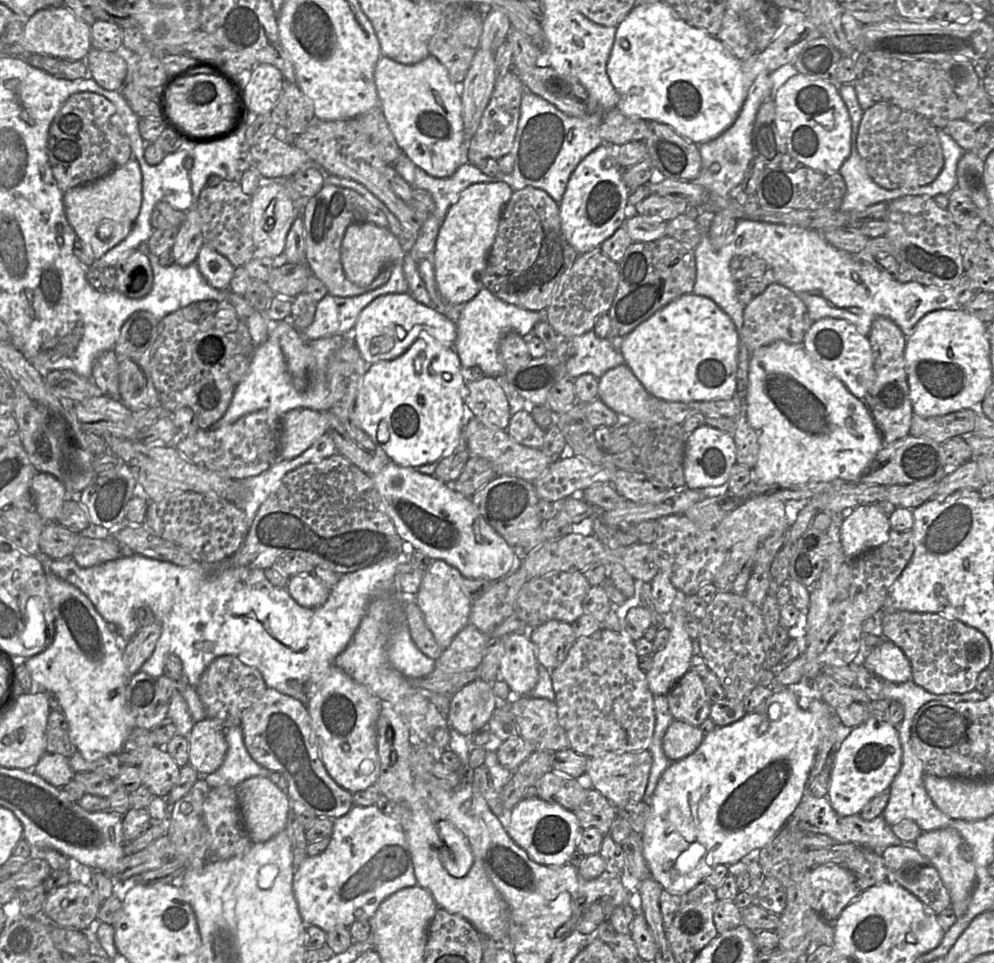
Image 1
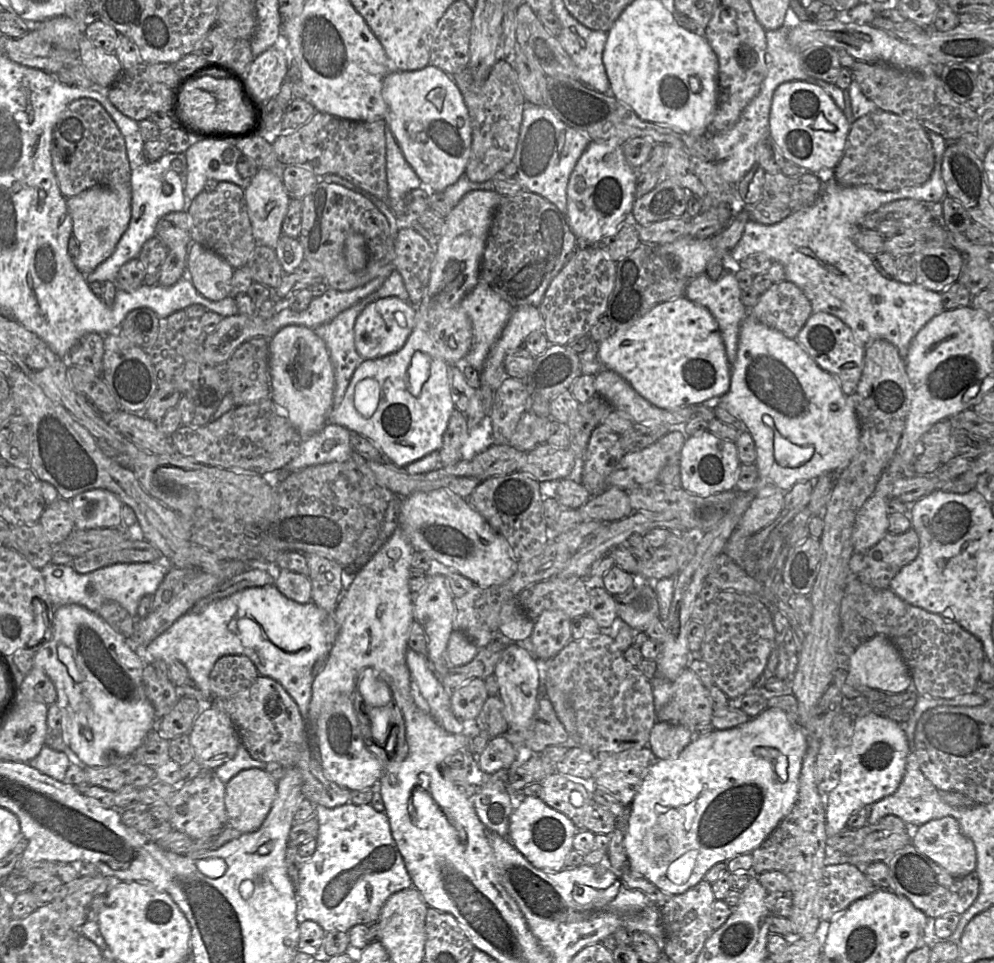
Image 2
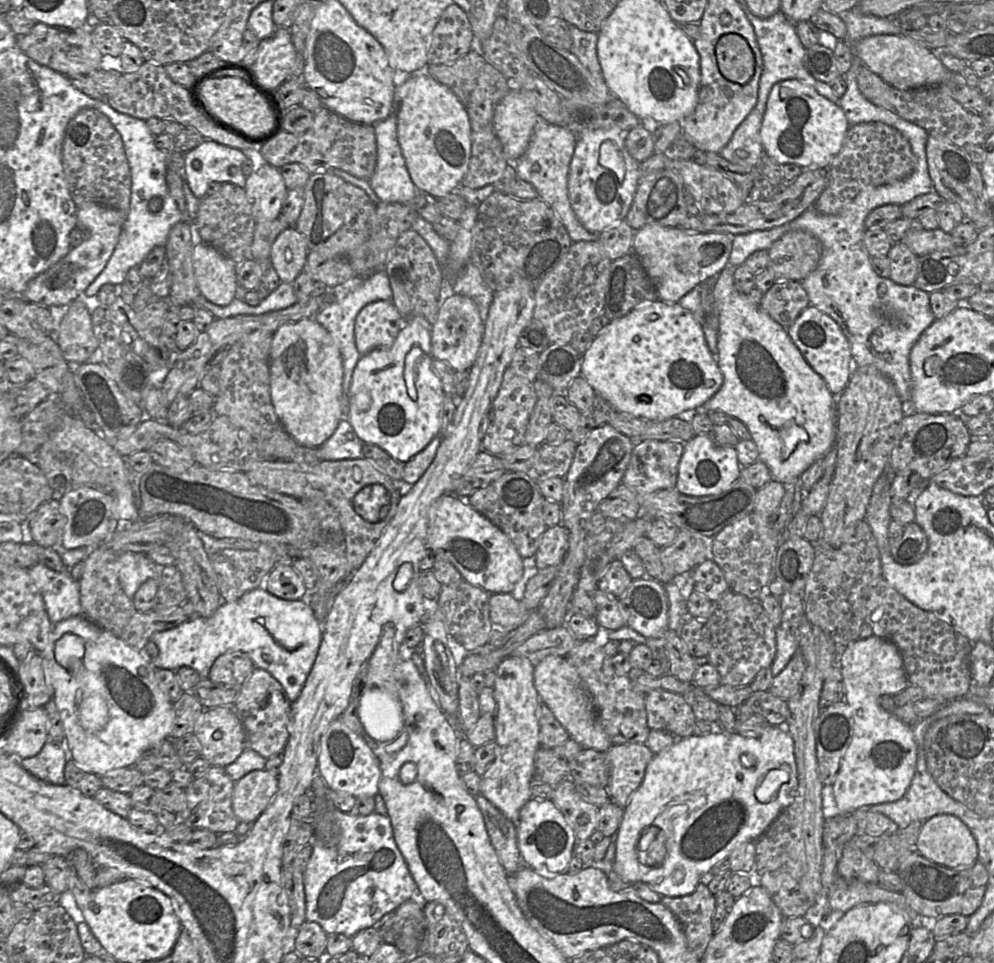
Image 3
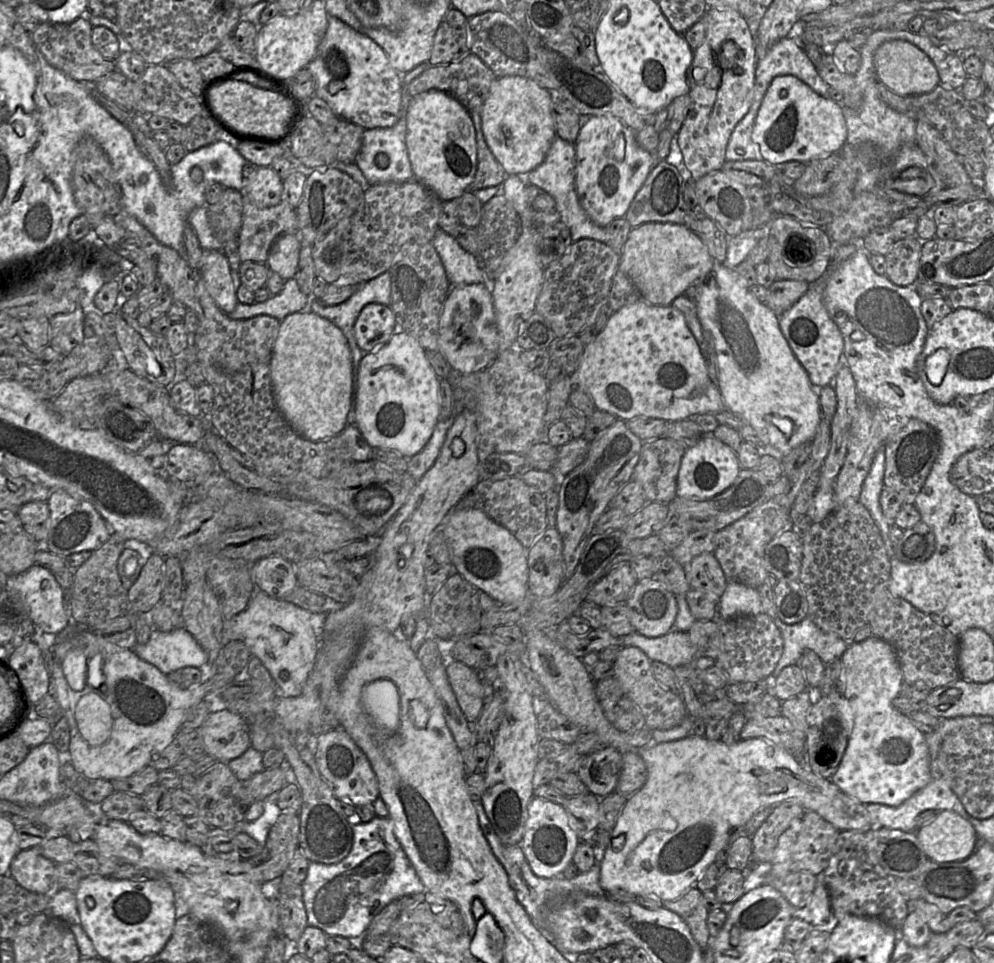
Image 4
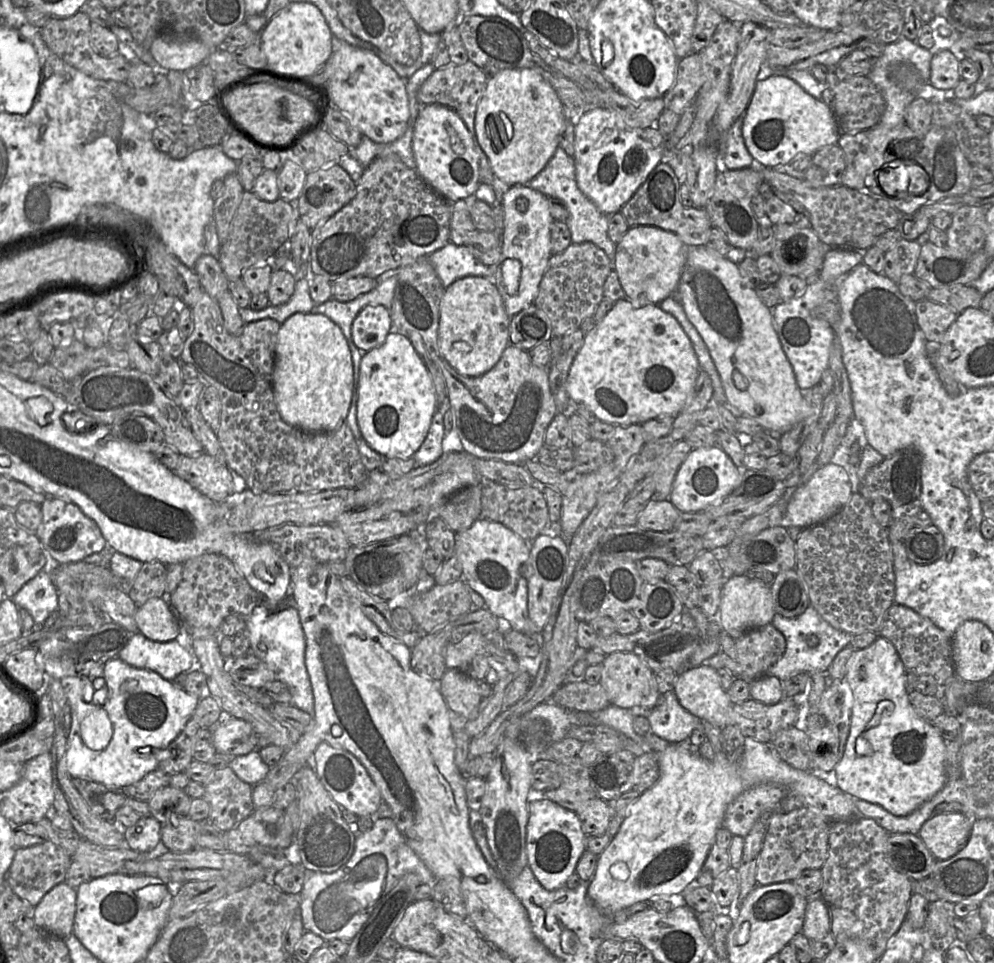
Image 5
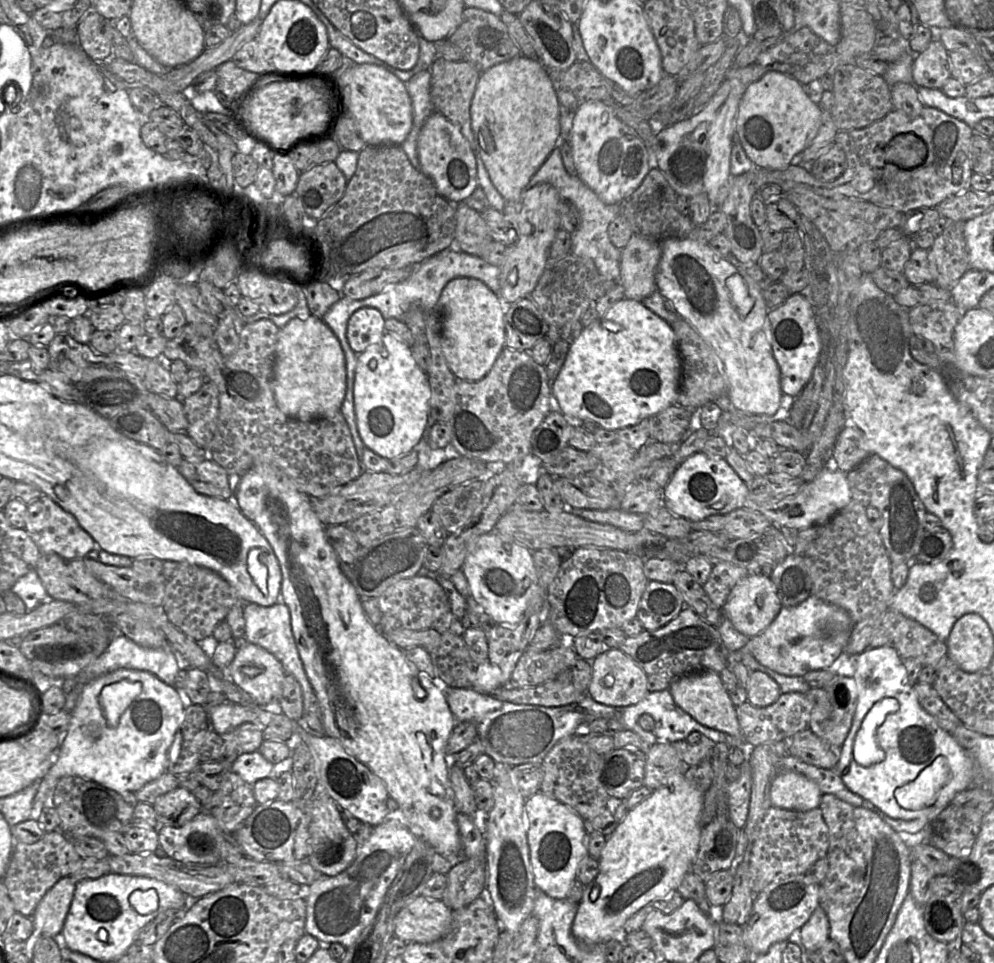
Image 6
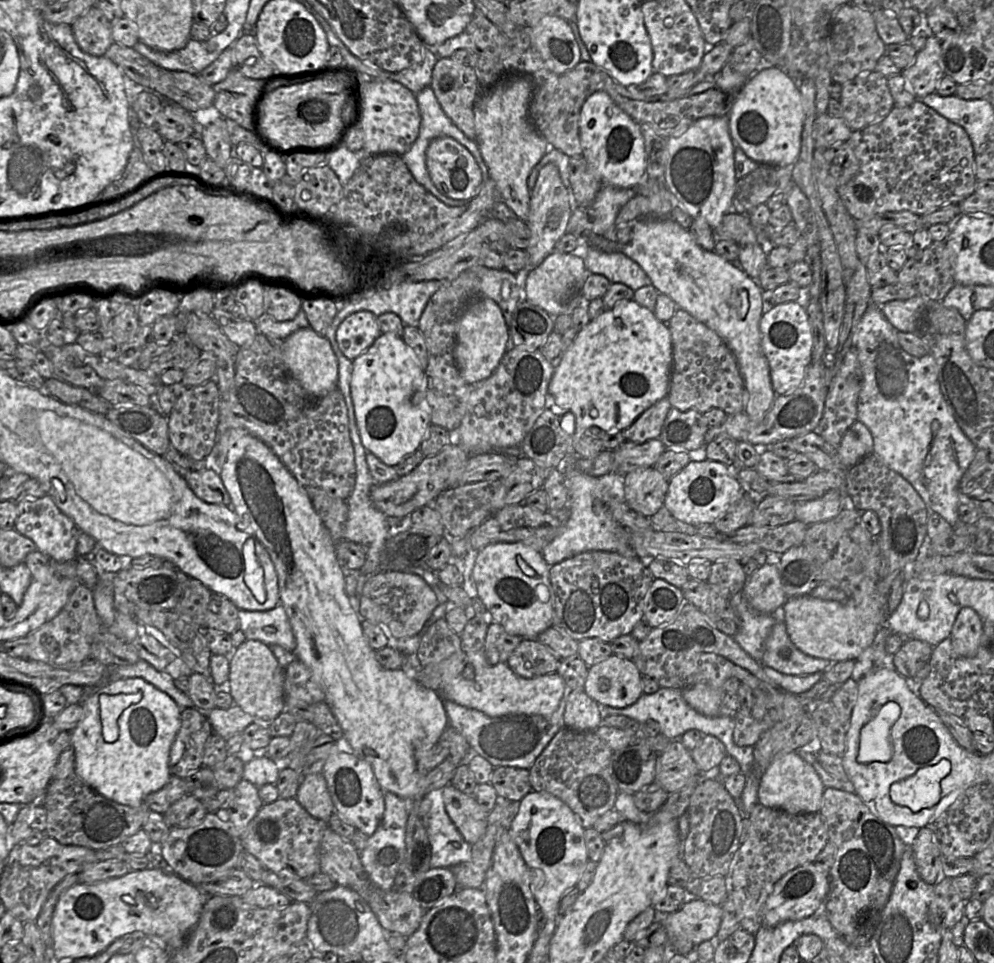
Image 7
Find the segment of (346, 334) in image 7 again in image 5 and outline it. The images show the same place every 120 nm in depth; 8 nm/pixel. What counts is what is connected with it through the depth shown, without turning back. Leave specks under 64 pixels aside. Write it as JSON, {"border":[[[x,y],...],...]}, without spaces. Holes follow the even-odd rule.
{"border":[[[368,305],[353,321],[353,341],[359,350],[371,351],[379,348],[390,333],[391,325],[391,309],[383,305]]]}

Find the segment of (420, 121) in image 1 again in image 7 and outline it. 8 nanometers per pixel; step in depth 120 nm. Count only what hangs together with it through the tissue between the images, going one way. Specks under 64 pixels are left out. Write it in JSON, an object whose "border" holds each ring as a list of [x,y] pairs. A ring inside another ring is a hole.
{"border":[[[441,136],[430,142],[426,151],[426,166],[435,187],[448,198],[468,201],[478,194],[482,185],[482,174],[474,157],[451,137]]]}

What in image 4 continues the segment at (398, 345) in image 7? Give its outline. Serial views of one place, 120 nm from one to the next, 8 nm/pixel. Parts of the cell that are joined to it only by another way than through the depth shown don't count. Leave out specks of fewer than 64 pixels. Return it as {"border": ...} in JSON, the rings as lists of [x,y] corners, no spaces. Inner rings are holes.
{"border":[[[396,323],[389,341],[372,352],[364,352],[360,361],[355,424],[372,448],[397,451],[411,458],[428,443],[439,421],[439,412],[439,377],[419,341]]]}

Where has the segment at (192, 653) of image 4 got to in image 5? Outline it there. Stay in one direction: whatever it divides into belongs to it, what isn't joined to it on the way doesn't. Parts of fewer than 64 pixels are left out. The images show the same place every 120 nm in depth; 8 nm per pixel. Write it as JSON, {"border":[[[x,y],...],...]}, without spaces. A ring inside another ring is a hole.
{"border":[[[139,632],[131,634],[117,656],[133,667],[152,670],[169,681],[196,665],[194,655],[187,649],[181,637],[168,642],[158,642]]]}

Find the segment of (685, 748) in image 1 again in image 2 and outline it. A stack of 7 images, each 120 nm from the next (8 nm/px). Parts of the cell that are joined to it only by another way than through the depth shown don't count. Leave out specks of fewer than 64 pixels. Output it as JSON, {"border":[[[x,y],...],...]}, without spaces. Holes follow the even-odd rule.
{"border":[[[657,721],[650,733],[648,747],[658,760],[676,758],[694,739],[684,726]]]}

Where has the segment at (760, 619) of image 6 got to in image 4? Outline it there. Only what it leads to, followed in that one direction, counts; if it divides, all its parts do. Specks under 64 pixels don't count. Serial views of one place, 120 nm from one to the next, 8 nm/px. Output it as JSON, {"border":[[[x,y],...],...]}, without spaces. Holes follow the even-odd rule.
{"border":[[[729,582],[718,599],[718,615],[723,619],[762,613],[762,604],[757,589]]]}

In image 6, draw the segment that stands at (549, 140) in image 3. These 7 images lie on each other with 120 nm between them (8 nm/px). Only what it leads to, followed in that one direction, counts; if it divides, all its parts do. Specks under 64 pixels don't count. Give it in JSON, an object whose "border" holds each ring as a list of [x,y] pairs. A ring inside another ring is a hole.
{"border":[[[559,145],[554,147],[525,189],[540,183],[551,184],[560,197],[573,203],[579,212],[580,224],[571,233],[571,253],[577,257],[592,259],[600,275],[620,281],[621,249],[612,244],[608,235],[608,226],[620,214],[620,205],[604,203],[577,175],[569,174],[564,167]]]}

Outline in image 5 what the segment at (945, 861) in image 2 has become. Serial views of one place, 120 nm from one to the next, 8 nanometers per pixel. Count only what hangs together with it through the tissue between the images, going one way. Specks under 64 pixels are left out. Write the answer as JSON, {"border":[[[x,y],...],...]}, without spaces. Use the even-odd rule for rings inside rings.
{"border":[[[961,812],[937,813],[922,825],[919,837],[937,860],[947,860],[966,845],[973,822]]]}

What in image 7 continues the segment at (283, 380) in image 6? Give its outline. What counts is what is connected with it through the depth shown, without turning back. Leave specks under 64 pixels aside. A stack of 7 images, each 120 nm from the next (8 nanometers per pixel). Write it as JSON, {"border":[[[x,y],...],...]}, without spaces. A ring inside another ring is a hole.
{"border":[[[311,327],[300,329],[284,340],[283,360],[291,379],[309,398],[322,398],[338,387],[339,365],[331,343]]]}

